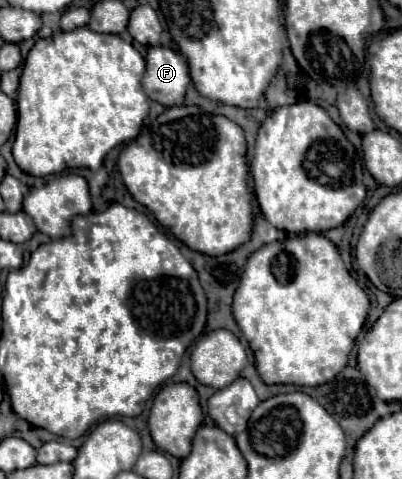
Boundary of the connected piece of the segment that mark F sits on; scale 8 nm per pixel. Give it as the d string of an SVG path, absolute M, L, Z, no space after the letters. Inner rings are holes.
M162 45L148 49L142 87L152 101L162 103L164 107L182 105L188 85L190 71L182 53Z

